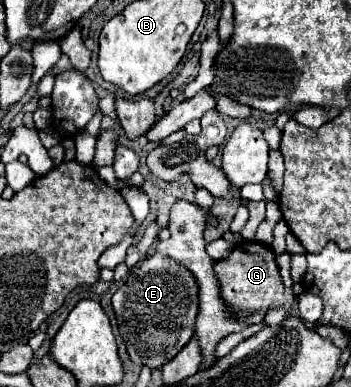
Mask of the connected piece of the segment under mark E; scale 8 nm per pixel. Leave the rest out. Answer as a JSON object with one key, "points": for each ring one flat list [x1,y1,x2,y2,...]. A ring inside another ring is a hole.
{"points":[[153,252,131,270,129,278,113,294,113,308,129,358,141,366,161,368,175,358,195,334,199,284,183,264,161,252]]}

